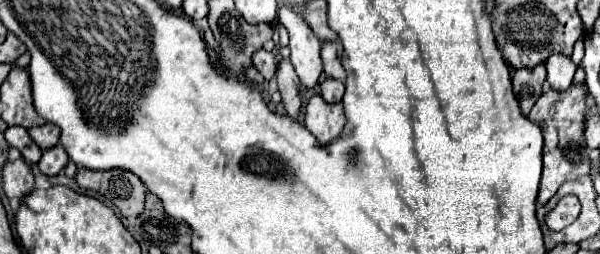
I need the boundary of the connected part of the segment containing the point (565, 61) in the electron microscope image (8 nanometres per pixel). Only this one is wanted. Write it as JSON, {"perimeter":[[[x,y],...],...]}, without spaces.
{"perimeter":[[[551,54],[545,62],[547,66],[547,82],[551,88],[555,90],[567,90],[573,82],[573,74],[577,70],[577,66],[573,64],[573,60],[565,54]]]}

